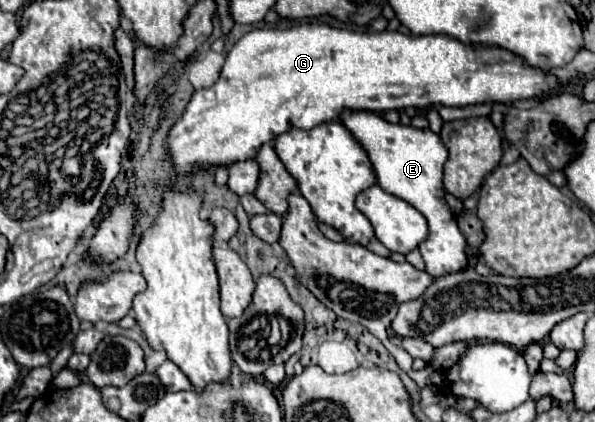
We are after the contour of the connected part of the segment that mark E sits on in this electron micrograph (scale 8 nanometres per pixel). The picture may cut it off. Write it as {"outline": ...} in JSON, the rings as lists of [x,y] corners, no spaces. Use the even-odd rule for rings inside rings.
{"outline":[[[362,110],[362,114],[342,114],[340,122],[366,150],[376,174],[376,184],[388,194],[394,194],[412,204],[426,218],[428,236],[418,246],[426,262],[426,272],[442,276],[464,270],[468,264],[464,254],[466,238],[458,230],[458,224],[444,202],[446,192],[442,186],[442,166],[448,158],[448,150],[442,144],[440,136],[434,134],[430,128],[420,130],[414,126],[386,122],[380,114],[366,114],[366,110]]]}

